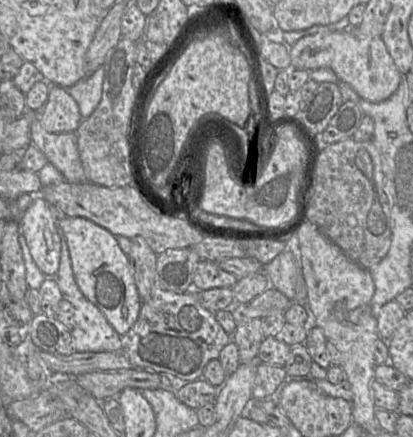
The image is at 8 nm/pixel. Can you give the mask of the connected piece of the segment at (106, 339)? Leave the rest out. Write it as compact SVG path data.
M62 232L61 245L59 268L52 279L58 284L63 299L69 301L74 307L74 325L70 331L75 352L121 352L121 336L114 330L104 314L83 295L76 284L67 243Z

